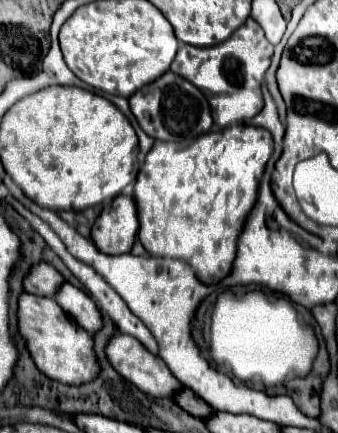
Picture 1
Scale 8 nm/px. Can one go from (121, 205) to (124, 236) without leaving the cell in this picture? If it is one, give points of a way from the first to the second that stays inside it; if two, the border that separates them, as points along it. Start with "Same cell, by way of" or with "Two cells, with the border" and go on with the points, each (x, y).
Same cell, by way of (128, 221)

